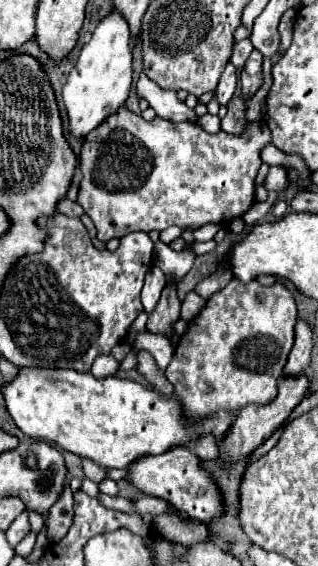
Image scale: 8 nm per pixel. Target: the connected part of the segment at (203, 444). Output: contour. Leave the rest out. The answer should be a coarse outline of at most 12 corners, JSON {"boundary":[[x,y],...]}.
{"boundary":[[213,436],[195,440],[195,452],[201,460],[217,458],[217,440]]}

